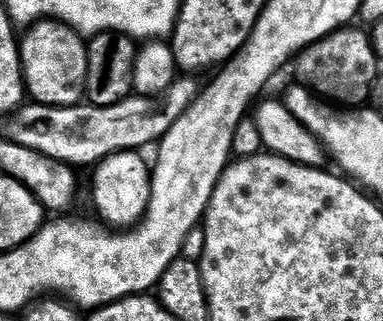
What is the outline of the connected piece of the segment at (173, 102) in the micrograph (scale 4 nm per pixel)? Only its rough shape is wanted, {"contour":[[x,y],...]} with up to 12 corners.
{"contour":[[200,91],[161,96],[103,108],[27,103],[26,148],[71,166],[161,141]]}

